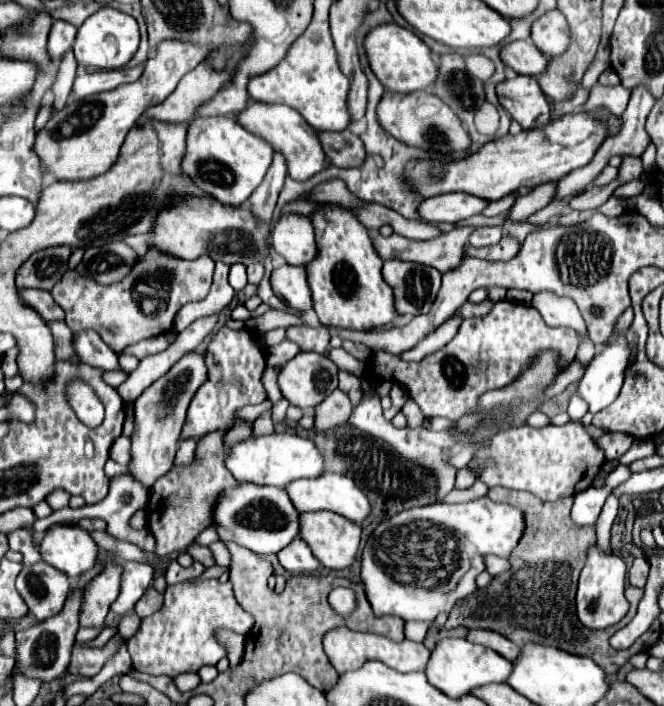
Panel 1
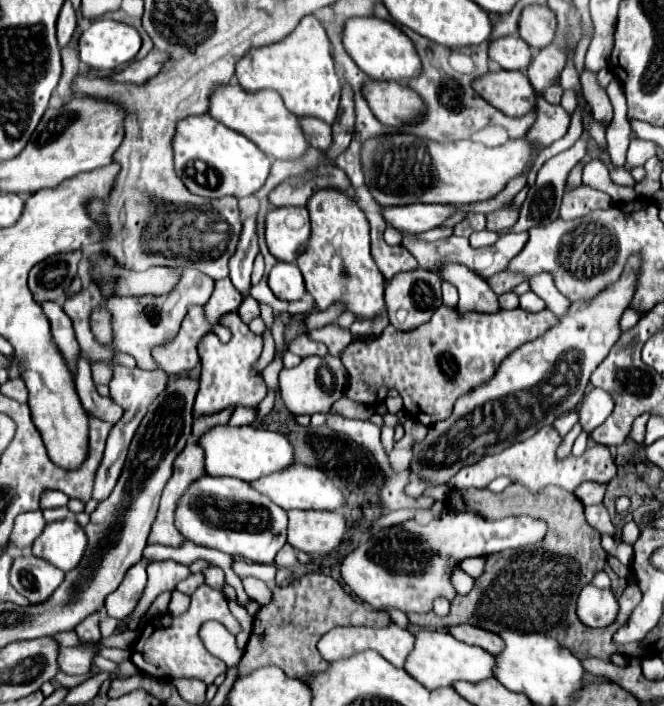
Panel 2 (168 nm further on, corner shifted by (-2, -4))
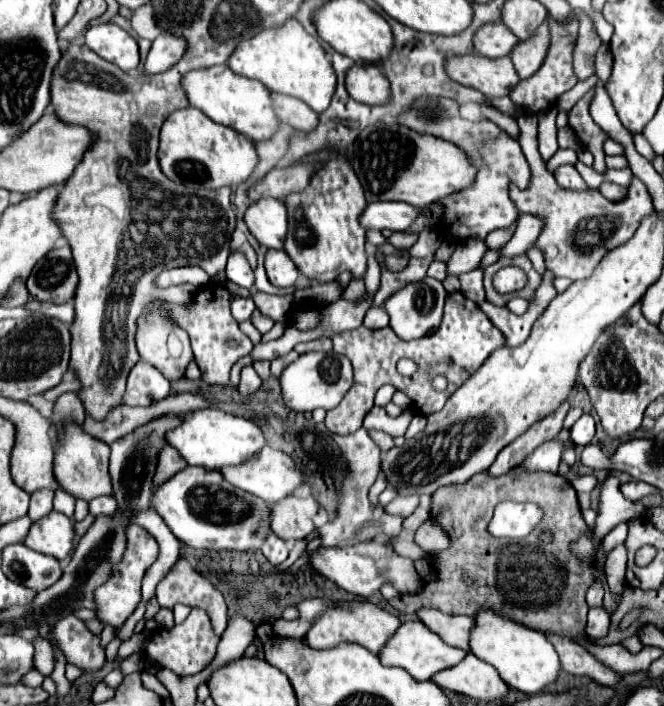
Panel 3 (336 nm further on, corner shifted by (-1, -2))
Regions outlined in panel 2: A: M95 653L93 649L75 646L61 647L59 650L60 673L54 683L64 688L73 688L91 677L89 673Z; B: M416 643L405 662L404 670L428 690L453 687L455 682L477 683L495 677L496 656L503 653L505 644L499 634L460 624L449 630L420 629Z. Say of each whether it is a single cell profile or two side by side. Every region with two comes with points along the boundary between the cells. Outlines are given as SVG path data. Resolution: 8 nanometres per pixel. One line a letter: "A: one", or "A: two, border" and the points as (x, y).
A: two, border (60, 671), (69, 675), (88, 673)
B: two, border (448, 630), (450, 634), (460, 641), (483, 647), (495, 656)

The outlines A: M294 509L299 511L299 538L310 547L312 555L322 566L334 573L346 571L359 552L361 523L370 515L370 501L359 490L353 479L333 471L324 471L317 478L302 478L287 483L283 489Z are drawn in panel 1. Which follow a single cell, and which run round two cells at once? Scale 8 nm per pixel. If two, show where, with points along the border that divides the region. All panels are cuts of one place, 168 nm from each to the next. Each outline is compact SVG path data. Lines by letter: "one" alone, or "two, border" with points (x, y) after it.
A: two, border (300, 514), (302, 512), (328, 510), (339, 513), (343, 517), (348, 517), (360, 525)

